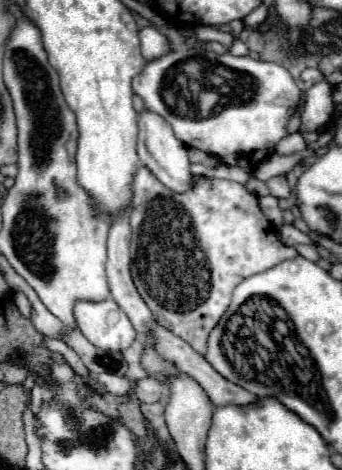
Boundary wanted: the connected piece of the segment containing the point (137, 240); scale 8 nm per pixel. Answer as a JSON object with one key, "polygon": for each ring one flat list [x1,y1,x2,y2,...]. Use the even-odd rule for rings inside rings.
{"polygon":[[140,169,132,185,132,281,144,303,150,307,154,319,184,339,196,353,204,355,206,337,210,329,220,321,222,313,228,309,234,287,250,275,262,273,286,259,298,257,298,253,294,247,288,247,278,239,276,227,262,215,258,207,258,197,248,193,240,183,198,177,198,185,194,185,190,193,170,193,148,169]]}

